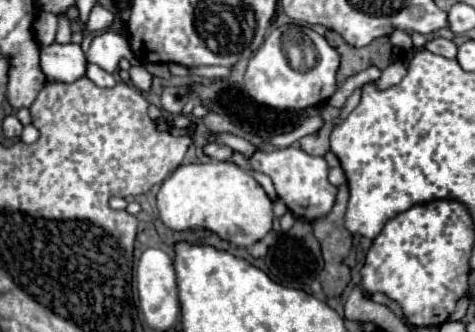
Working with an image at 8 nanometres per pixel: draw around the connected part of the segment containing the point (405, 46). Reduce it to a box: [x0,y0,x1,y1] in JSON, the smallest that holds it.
[389,29,413,52]

